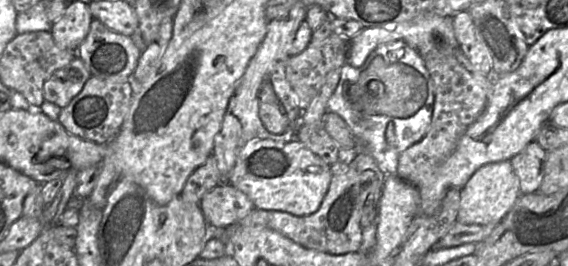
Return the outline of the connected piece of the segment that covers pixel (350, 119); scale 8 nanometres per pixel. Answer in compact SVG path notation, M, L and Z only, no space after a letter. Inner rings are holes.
M395 40L392 42L388 42L377 47L366 59L365 63L361 67L354 67L350 63L346 62L340 68L340 80L339 83L330 97L327 104L327 111L336 113L340 116L348 125L354 137L360 140L365 146L370 155L375 159L377 166L384 173L385 176L396 175L397 166L398 166L398 158L400 154L411 147L412 145L419 142L428 132L433 112L433 105L435 100L434 93L434 83L431 79L430 73L426 67L425 60L421 57L421 55L405 41Z

